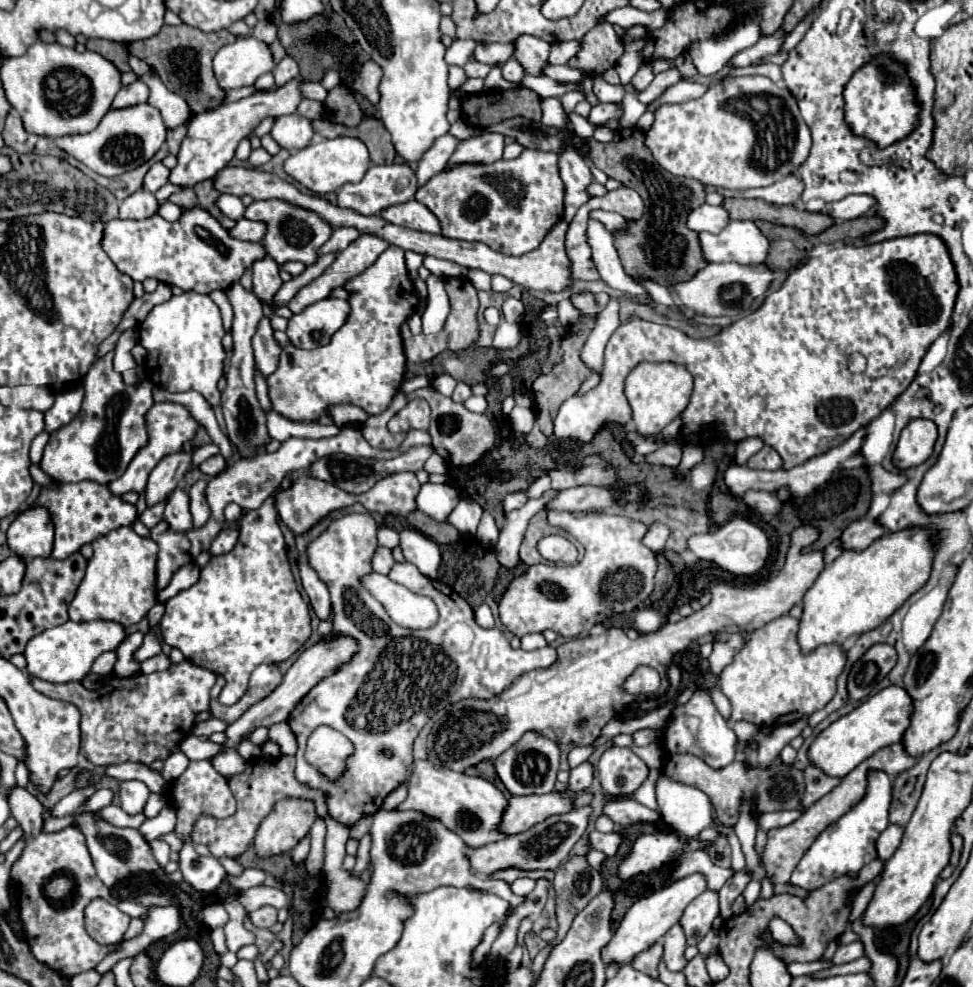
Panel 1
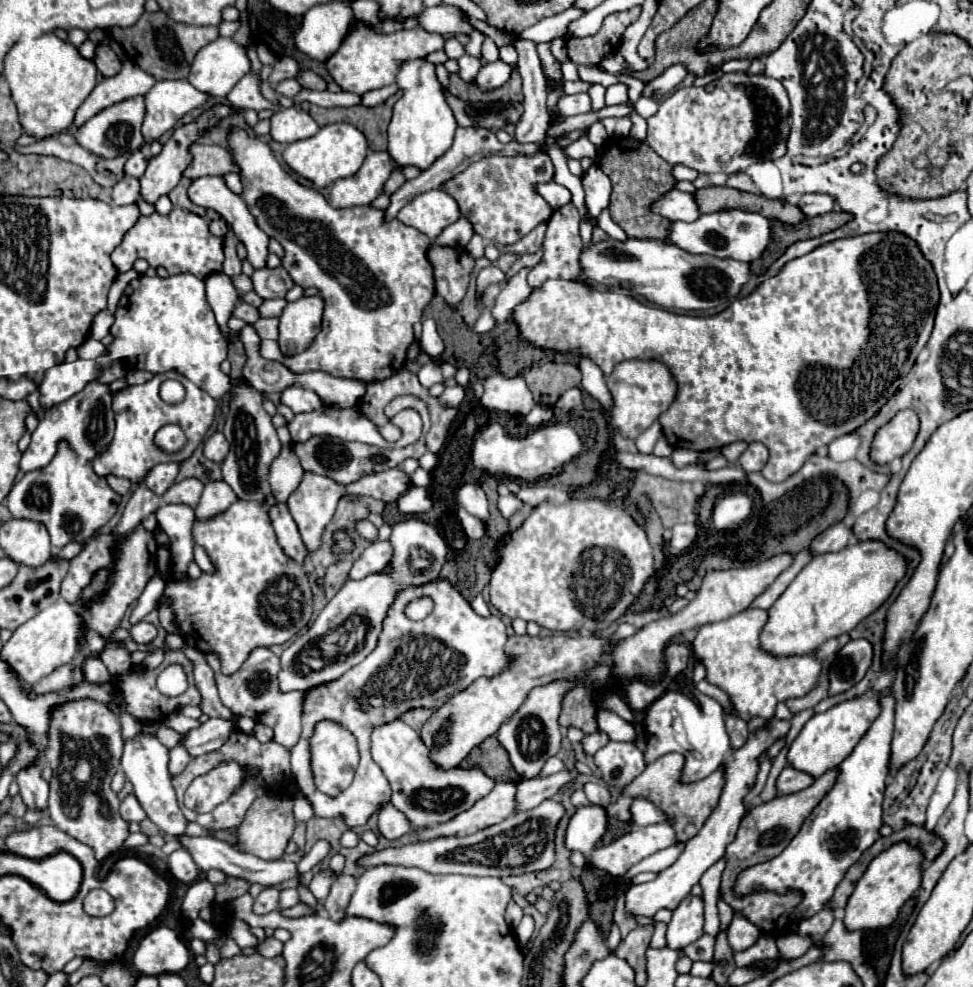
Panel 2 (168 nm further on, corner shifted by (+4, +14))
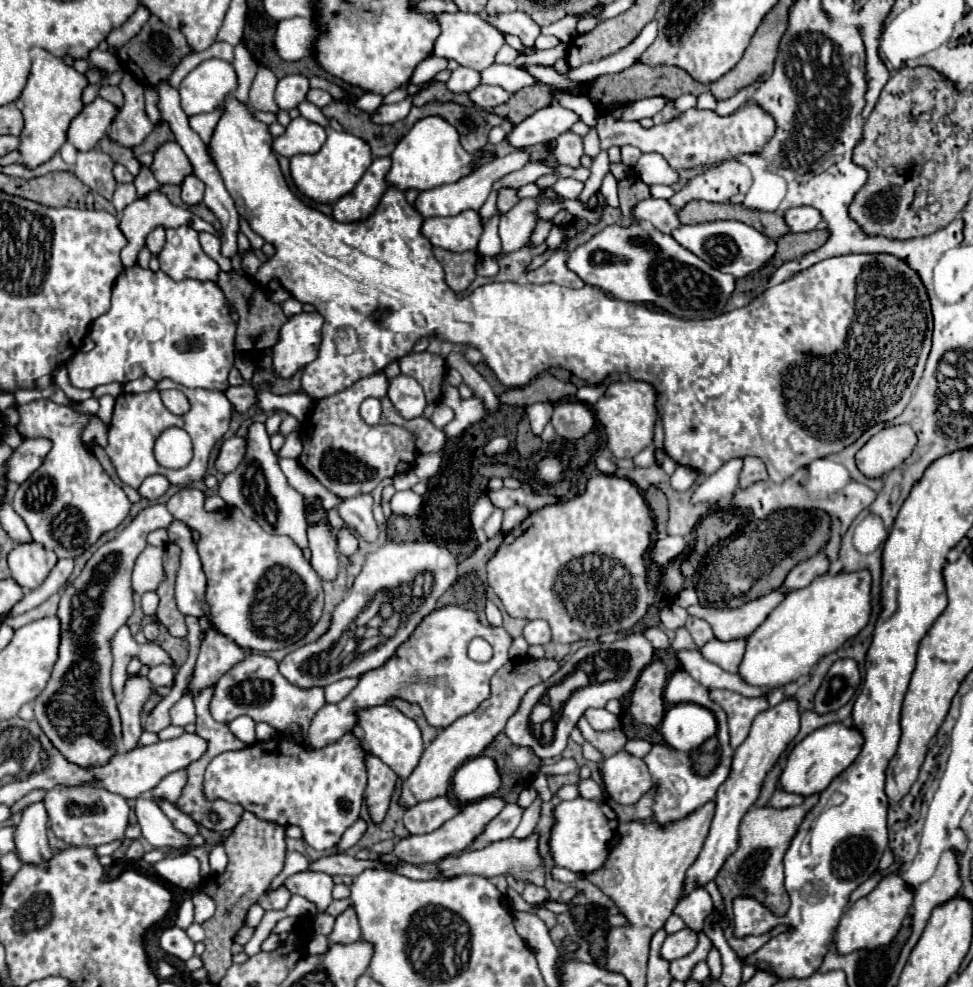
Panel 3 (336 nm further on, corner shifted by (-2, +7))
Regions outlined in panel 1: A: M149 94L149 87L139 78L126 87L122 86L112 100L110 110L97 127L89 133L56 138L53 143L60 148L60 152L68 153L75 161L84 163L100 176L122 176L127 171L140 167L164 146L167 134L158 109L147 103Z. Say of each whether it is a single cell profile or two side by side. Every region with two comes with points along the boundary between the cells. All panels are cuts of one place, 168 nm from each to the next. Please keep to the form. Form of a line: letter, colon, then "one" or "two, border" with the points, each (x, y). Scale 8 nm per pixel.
A: two, border (146, 102), (128, 106), (110, 110)

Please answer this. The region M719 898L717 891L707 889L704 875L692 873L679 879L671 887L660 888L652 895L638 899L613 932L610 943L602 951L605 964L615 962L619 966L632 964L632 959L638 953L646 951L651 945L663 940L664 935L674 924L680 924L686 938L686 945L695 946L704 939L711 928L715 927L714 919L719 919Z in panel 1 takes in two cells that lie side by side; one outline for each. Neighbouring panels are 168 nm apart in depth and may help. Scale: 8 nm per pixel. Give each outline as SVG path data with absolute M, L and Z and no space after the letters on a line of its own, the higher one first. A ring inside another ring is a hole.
M692 873L683 879L679 879L671 887L660 888L652 895L638 899L613 932L613 937L610 943L606 945L602 951L602 958L605 964L615 962L619 966L632 964L632 959L638 953L646 951L651 945L663 940L664 935L674 924L679 924L686 906L689 905L698 895L707 891L707 881L704 875L700 873Z
M704 891L686 906L679 924L686 938L686 945L695 946L704 939L711 928L715 927L714 919L719 919L719 898L717 891Z

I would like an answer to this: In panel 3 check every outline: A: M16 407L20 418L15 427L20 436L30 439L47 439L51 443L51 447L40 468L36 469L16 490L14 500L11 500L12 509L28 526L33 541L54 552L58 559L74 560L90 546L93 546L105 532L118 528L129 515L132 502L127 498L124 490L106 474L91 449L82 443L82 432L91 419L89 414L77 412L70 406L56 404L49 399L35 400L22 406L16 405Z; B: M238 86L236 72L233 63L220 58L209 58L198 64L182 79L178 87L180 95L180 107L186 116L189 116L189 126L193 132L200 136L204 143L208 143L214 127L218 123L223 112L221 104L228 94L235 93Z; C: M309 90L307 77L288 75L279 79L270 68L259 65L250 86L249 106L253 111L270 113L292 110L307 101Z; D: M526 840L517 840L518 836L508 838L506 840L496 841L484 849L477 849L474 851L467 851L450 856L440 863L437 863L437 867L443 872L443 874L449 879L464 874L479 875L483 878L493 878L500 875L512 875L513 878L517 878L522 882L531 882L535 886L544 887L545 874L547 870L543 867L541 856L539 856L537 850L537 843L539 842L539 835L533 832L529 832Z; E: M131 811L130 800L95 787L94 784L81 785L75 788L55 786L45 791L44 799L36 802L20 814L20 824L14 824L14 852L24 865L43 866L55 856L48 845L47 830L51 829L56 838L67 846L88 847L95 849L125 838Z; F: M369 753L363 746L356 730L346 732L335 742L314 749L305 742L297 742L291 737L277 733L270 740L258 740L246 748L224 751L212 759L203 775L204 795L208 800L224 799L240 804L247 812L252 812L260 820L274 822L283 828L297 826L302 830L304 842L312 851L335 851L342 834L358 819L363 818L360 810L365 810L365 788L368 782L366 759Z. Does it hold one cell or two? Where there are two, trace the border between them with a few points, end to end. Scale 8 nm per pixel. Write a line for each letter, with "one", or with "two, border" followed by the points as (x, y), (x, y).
A: one
B: two, border (220, 107), (204, 113), (189, 117)
C: two, border (279, 79), (274, 89), (274, 100), (279, 110)
D: one
E: two, border (42, 801), (46, 815), (49, 828)
F: one

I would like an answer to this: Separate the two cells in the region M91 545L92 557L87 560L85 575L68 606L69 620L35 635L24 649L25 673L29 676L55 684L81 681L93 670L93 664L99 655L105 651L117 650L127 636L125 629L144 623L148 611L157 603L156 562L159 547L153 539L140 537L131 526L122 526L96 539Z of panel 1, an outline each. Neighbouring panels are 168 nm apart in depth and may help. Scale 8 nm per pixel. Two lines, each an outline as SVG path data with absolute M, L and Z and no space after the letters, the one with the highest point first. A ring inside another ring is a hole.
M122 526L101 536L92 544L93 554L87 569L68 606L69 620L76 622L104 620L120 623L125 629L146 621L147 613L156 605L156 562L159 547L151 538L140 537L131 526Z
M68 620L62 625L45 629L28 641L23 652L26 658L25 673L55 684L79 682L93 670L93 664L101 653L117 650L126 636L125 628L120 623Z

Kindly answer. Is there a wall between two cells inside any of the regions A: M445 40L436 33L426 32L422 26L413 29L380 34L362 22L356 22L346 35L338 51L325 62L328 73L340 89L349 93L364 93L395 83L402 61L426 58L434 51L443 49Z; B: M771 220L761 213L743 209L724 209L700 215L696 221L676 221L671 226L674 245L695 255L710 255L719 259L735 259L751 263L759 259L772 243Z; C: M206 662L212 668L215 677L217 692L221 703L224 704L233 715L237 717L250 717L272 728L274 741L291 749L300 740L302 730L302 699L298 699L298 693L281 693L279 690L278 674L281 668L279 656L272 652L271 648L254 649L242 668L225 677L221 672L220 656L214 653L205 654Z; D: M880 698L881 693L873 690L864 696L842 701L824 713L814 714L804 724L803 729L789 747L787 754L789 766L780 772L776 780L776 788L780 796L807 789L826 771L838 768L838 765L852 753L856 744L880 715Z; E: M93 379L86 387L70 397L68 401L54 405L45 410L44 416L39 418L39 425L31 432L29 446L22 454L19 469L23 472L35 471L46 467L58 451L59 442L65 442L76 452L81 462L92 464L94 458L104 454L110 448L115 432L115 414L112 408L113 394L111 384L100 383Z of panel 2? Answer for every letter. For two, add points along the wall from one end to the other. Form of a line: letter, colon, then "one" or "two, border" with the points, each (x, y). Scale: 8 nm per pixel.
A: one
B: one
C: one
D: two, border (789, 766), (807, 772), (814, 779)
E: one

